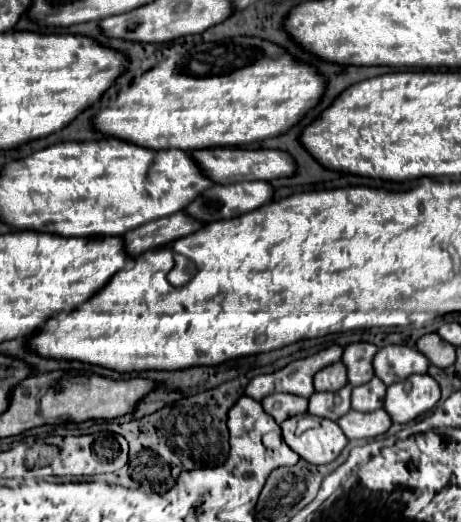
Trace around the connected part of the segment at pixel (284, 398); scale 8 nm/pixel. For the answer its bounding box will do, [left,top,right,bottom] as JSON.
[261,392,307,424]

